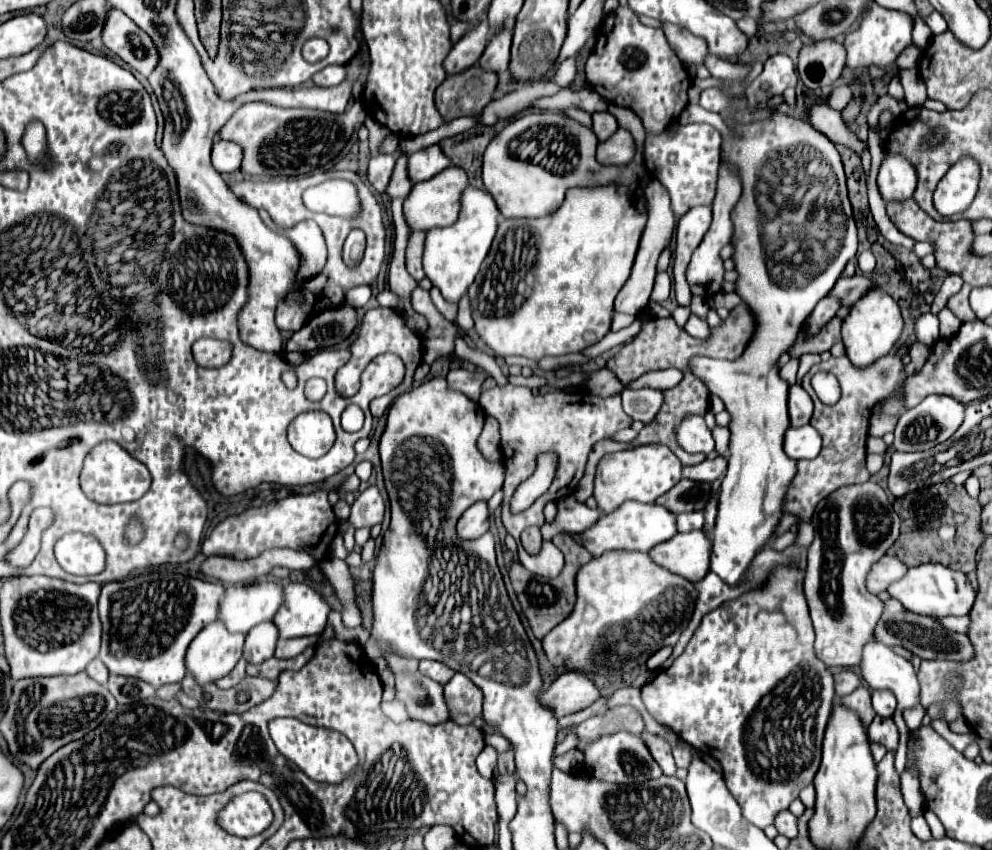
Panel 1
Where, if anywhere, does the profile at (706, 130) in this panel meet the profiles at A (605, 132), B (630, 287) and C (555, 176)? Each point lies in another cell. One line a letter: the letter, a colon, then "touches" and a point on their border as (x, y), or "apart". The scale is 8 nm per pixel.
A: apart
B: touches (668, 196)
C: touches (643, 156)

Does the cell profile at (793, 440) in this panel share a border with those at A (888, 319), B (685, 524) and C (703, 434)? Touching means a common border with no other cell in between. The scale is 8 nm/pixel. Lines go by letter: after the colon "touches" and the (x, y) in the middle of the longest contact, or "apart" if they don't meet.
A: apart
B: apart
C: apart

